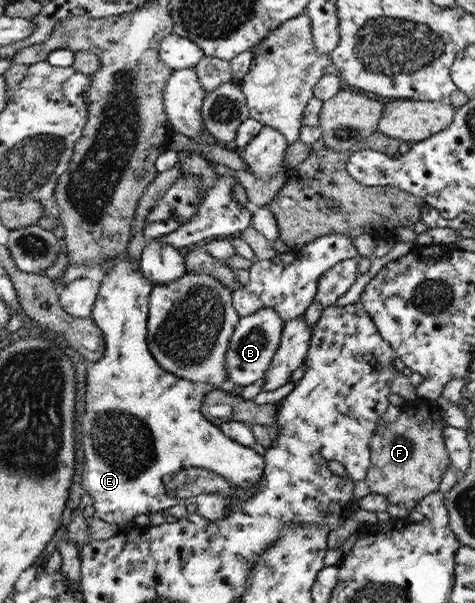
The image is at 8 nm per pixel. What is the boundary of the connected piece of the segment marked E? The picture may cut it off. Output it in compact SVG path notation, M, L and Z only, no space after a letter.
M125 252L123 254L124 260L116 262L116 265L113 265L113 268L107 273L104 273L103 280L101 281L101 286L99 289L99 296L96 298L94 311L91 313L91 318L95 321L95 324L103 332L103 337L105 339L105 351L103 356L99 358L98 361L90 363L87 375L86 375L86 394L84 401L86 402L86 410L82 415L80 415L80 427L82 427L83 432L78 432L80 435L80 441L82 441L82 449L84 450L85 462L84 470L82 471L82 483L81 485L85 488L90 497L94 499L93 507L95 509L95 516L100 517L108 523L114 523L118 525L120 531L125 533L134 517L137 515L150 515L151 513L156 513L156 511L164 511L173 505L178 505L182 503L181 499L176 499L171 497L171 494L168 493L166 484L164 484L164 477L174 475L176 472L182 471L184 468L204 468L222 477L225 477L228 481L231 481L231 484L235 487L235 493L233 495L223 495L220 493L202 493L196 496L198 503L192 503L196 505L198 515L203 518L207 518L210 521L222 520L226 517L227 507L230 502L235 502L240 498L245 498L246 496L254 496L256 492L259 491L259 481L262 480L263 474L266 469L266 461L264 456L260 456L254 448L244 446L224 435L220 431L220 427L212 425L210 420L206 419L201 412L202 401L204 397L208 395L211 391L214 391L214 388L206 383L200 383L198 381L188 381L187 378L182 378L179 374L170 373L165 369L160 367L160 364L154 359L154 356L150 353L147 344L147 320L150 319L150 297L153 285L151 281L148 281L147 276L144 276L140 267L132 265L132 262L129 260L129 255Z

